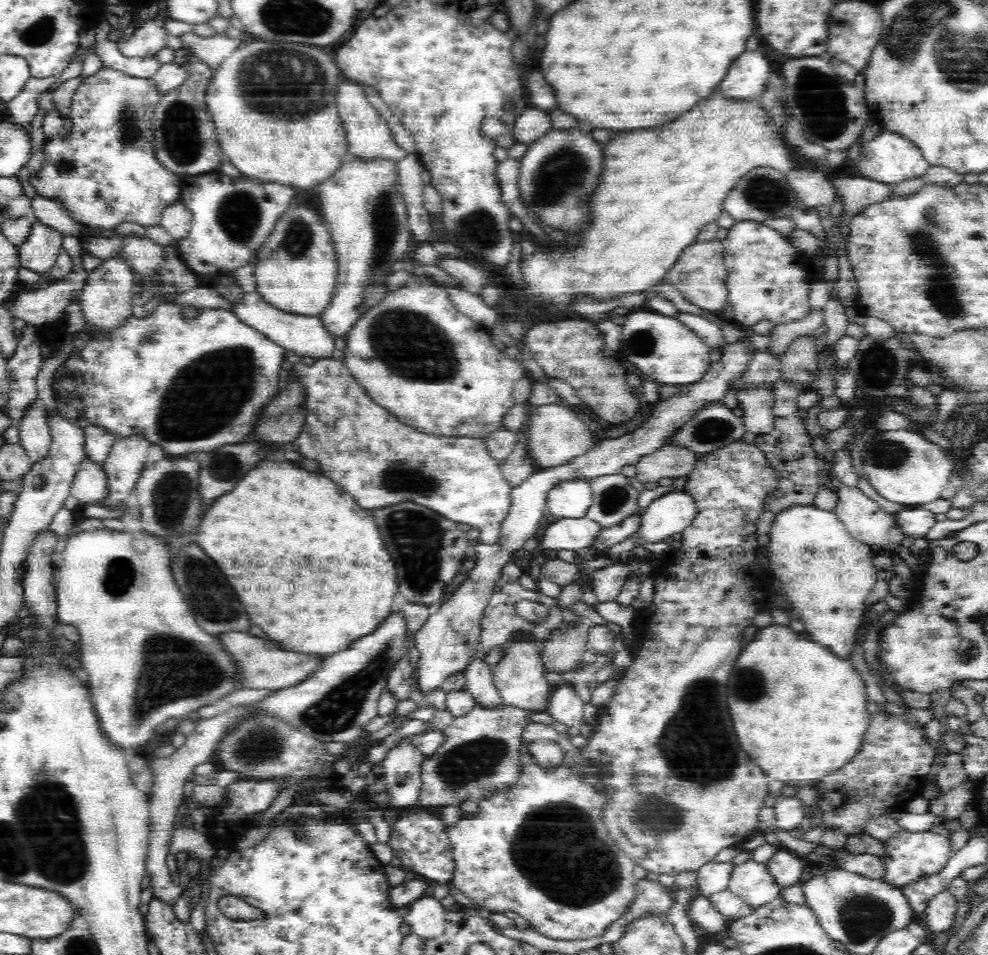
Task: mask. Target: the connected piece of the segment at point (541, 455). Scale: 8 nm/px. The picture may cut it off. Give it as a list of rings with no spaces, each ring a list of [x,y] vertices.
[[[559,403],[535,405],[529,412],[528,453],[535,461],[537,470],[544,470],[568,464],[578,456],[586,455],[592,448],[594,436],[588,426],[574,413],[574,409]]]

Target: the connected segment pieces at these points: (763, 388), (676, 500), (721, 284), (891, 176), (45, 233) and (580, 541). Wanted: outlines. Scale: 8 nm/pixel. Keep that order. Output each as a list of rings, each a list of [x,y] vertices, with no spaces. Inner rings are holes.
[[[772,384],[752,385],[737,391],[738,406],[744,411],[741,418],[745,430],[757,436],[770,432],[774,426],[774,415],[772,414],[774,391],[770,385]]]
[[[680,483],[678,490],[656,498],[641,516],[641,525],[634,538],[635,546],[643,543],[670,541],[693,524],[698,514],[694,498]]]
[[[720,240],[694,242],[680,254],[674,267],[667,272],[664,282],[672,284],[686,300],[711,313],[719,313],[727,304],[725,250]]]
[[[883,131],[872,142],[861,145],[859,153],[858,160],[853,160],[852,166],[858,168],[860,176],[882,183],[896,184],[903,180],[923,176],[931,167],[922,151],[911,140],[889,131]]]
[[[35,219],[28,238],[18,246],[20,265],[32,272],[48,274],[62,250],[63,233]]]
[[[562,518],[546,528],[542,543],[538,545],[542,556],[554,554],[558,550],[577,550],[591,546],[600,536],[602,527],[598,523],[583,518]]]

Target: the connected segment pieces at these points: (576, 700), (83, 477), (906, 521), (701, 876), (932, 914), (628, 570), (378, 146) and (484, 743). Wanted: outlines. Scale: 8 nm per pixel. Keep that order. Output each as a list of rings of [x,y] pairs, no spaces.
[[[557,685],[550,695],[546,711],[553,717],[558,727],[565,729],[584,723],[582,720],[584,704],[570,685]]]
[[[86,458],[73,480],[71,496],[81,505],[98,503],[98,506],[106,507],[104,500],[108,498],[108,479],[104,464]]]
[[[910,506],[893,517],[896,528],[902,530],[905,537],[914,539],[924,538],[937,522],[935,514],[921,506]]]
[[[716,860],[703,864],[697,870],[695,892],[702,896],[712,896],[714,893],[729,888],[730,875],[735,864],[733,861],[718,862]]]
[[[950,891],[935,894],[925,910],[925,926],[931,934],[948,930],[956,916],[956,897]]]
[[[635,559],[627,563],[615,563],[594,571],[590,575],[591,587],[600,603],[614,601],[622,591],[625,580],[636,573],[650,575],[653,566]]]
[[[343,78],[338,85],[336,102],[339,114],[346,130],[348,152],[360,159],[390,159],[400,162],[406,155],[406,151],[398,147],[386,120],[380,116],[364,95],[362,84]]]
[[[478,703],[468,714],[455,717],[452,724],[442,730],[446,736],[442,747],[422,763],[419,806],[441,810],[462,801],[478,803],[492,793],[511,787],[521,775],[522,733],[531,722],[526,709],[508,705],[486,708]]]

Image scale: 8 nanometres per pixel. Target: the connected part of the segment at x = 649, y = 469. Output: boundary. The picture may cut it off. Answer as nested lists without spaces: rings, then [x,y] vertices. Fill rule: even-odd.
[[[666,444],[650,455],[642,456],[633,467],[638,483],[657,483],[660,479],[671,478],[682,482],[697,461],[696,454],[685,446]]]

